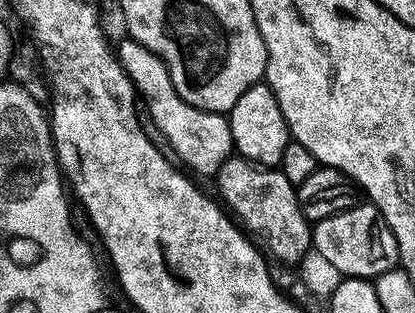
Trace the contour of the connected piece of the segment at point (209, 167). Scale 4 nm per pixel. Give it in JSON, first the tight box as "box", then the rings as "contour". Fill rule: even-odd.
{"box":[119,62,234,175],"contour":[[[131,62],[119,63],[142,100],[144,109],[153,118],[153,124],[170,142],[176,157],[199,174],[214,175],[234,151],[230,119],[226,115],[209,113],[189,105],[179,93],[175,98],[151,98],[151,86],[155,86],[155,90],[163,90],[163,94],[167,94],[167,90],[175,90],[170,77],[159,78],[159,74],[151,74],[147,66],[143,66],[143,74],[139,74],[139,66],[131,66]]]}

